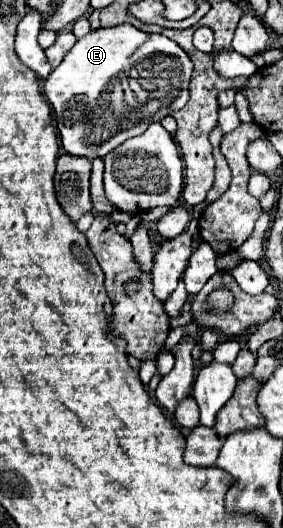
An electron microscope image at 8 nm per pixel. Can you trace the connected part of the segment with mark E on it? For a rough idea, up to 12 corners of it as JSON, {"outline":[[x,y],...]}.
{"outline":[[132,24],[78,38],[44,82],[66,154],[102,158],[140,128],[102,98],[154,52],[192,58]]}

